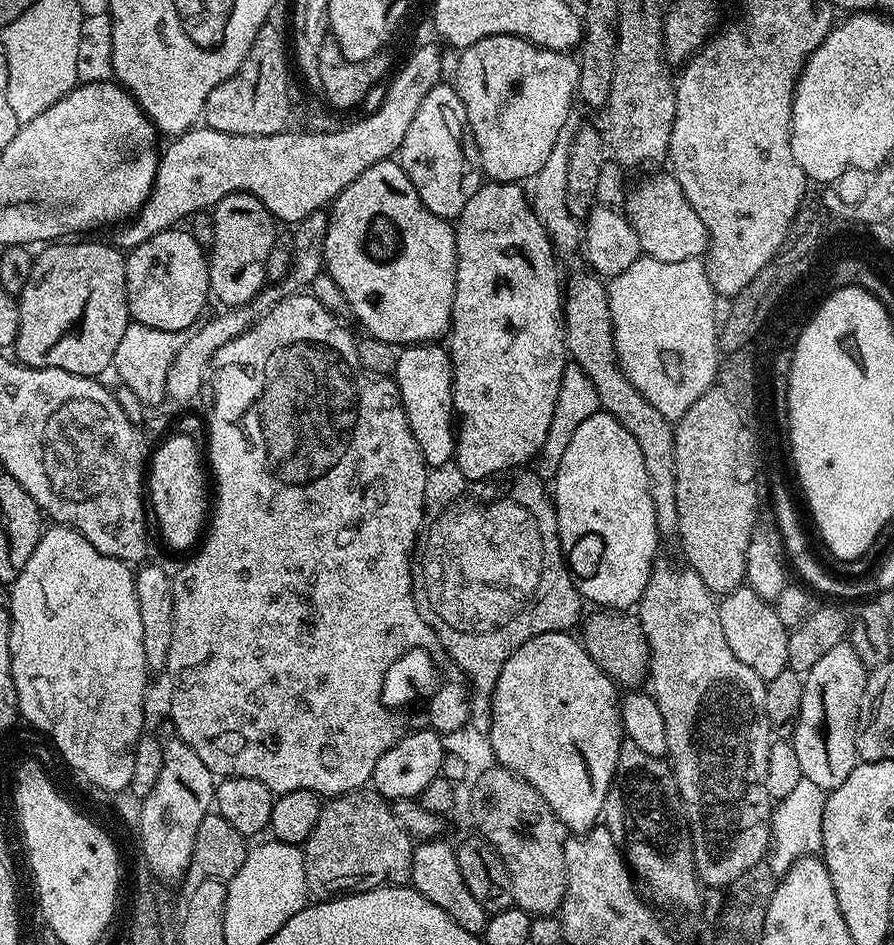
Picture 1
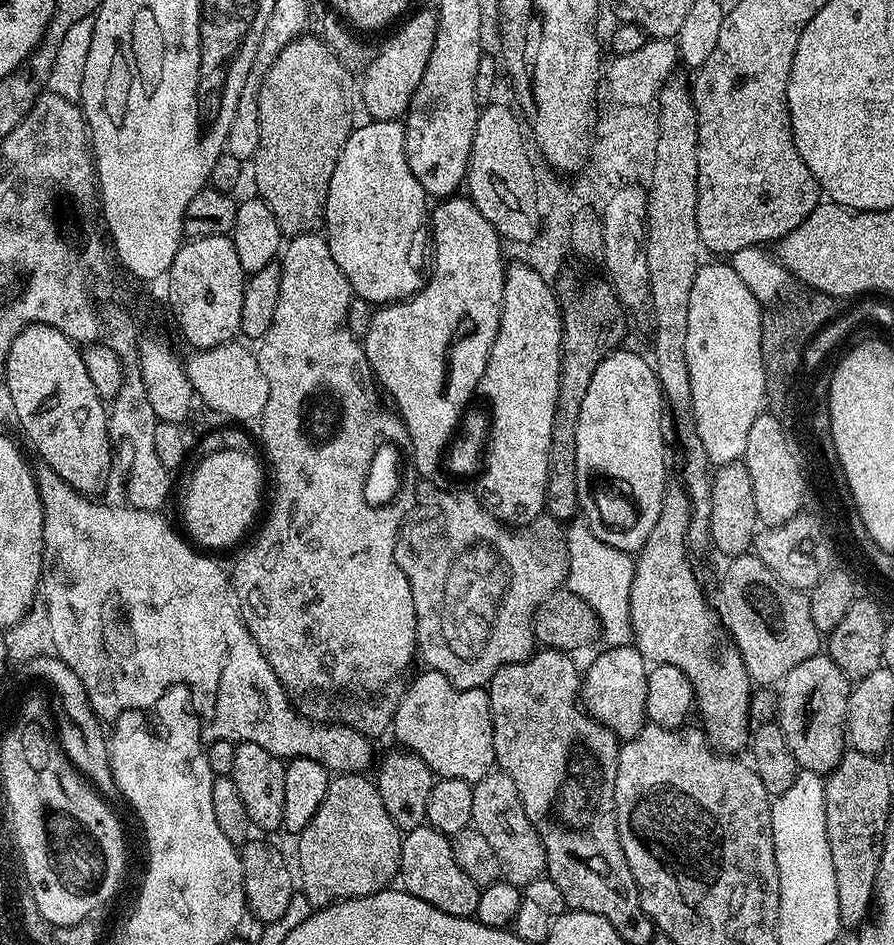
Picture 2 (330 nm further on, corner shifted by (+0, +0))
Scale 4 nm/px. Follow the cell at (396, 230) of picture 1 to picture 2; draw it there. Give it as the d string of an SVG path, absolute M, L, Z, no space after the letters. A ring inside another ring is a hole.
M369 119L368 124L353 127L346 138L346 146L342 146L342 154L338 154L338 166L334 166L334 178L330 178L330 190L326 194L326 206L324 207L323 231L330 246L330 254L334 254L334 262L338 262L338 270L346 274L348 284L352 287L353 293L357 297L364 299L370 305L383 306L385 304L395 304L397 300L406 300L419 292L424 286L426 279L426 260L424 264L424 247L427 249L430 244L430 228L426 223L426 208L424 212L424 200L426 194L410 174L410 166L406 162L406 142L404 141L404 126L400 120L374 120Z

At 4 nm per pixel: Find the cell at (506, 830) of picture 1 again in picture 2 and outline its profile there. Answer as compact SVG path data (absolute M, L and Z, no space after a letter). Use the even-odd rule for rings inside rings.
M499 770L487 772L481 780L475 781L472 793L474 814L471 827L478 829L490 841L490 847L498 857L501 877L517 886L541 879L548 867L544 844L530 818L526 818L522 798L518 798L518 786L514 786L514 778Z

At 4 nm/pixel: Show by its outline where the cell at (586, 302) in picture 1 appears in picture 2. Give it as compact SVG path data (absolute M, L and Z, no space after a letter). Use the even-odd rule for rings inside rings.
M488 102L481 107L480 117L474 130L472 157L468 163L466 177L467 195L474 202L474 206L482 210L486 222L490 222L490 226L494 226L504 240L510 236L521 239L532 236L533 227L538 224L534 219L535 197L528 196L533 194L532 173L529 171L527 157L530 152L527 147L524 148L525 133L516 136L516 126L519 122L521 121L517 113L509 105ZM518 194L520 198L528 198L528 200L518 200ZM502 204L504 204L504 212L492 212L492 208L502 210ZM506 206L512 212L506 212Z

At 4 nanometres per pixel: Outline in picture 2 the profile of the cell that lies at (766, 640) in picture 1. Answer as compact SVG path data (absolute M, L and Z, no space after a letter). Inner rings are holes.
M755 554L734 556L725 564L720 600L724 603L722 620L727 635L732 635L731 643L740 653L753 685L779 685L798 662L806 662L822 648L822 633L810 616L807 595L786 586Z

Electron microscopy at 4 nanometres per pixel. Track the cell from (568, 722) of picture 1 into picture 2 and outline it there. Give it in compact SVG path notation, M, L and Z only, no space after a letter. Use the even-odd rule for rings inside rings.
M634 646L605 647L604 653L582 672L580 695L584 711L606 726L621 741L634 738L646 723L646 682L649 665Z

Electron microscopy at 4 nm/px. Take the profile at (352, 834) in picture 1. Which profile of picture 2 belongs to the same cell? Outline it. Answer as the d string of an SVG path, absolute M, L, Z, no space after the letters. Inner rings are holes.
M336 774L329 779L318 814L298 833L298 884L313 909L385 891L400 870L401 829L386 814L375 783L364 774Z

